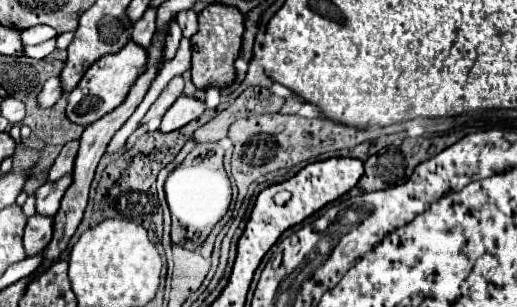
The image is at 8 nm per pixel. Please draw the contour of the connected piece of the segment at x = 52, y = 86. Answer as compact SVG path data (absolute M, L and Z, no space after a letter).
M56 76L56 78L50 78L50 80L46 80L42 92L38 94L38 106L42 106L42 108L50 108L50 106L54 106L54 104L58 102L60 96L62 96L60 78L58 78L58 76Z

